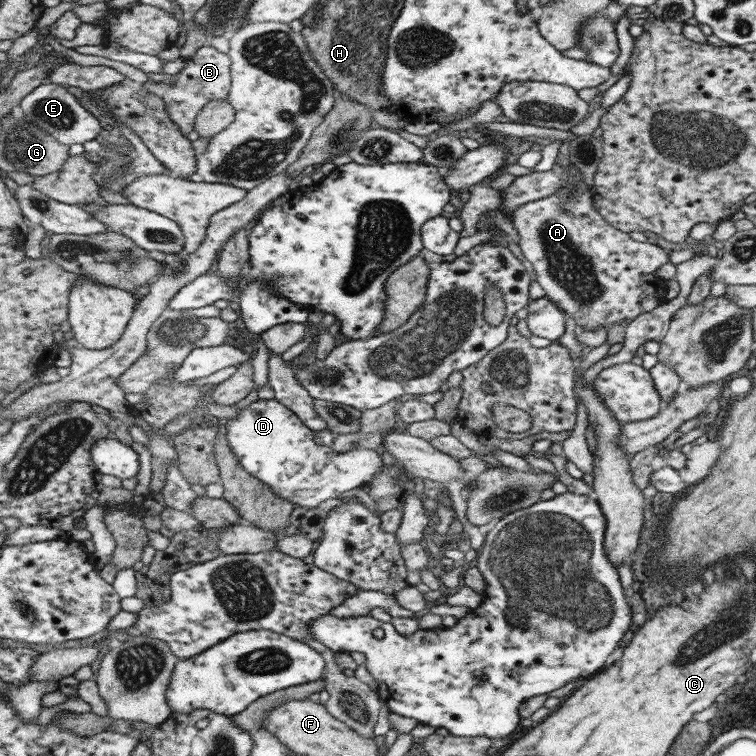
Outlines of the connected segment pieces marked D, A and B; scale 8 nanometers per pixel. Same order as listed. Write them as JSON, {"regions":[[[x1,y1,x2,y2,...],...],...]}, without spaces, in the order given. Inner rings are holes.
{"regions":[[[278,399,272,400,262,400,251,404,248,408,242,409,240,415,234,419,227,420,226,424,229,428,229,439,230,444,232,444,232,450,236,453,243,462,243,465,258,478,261,478,264,482,267,482,279,495,286,497,287,499,293,500,296,505,304,505,305,507,310,507,312,510,322,508,326,502,330,500,338,499,338,494,346,492,346,490,354,490,354,488,363,488,367,485,370,485,373,480,377,477,377,474,381,474,385,469,384,458,380,452,372,450,369,448,355,449,354,451,346,453,338,453,333,446,318,446,316,442,315,431,312,427,308,426,304,419,300,418,298,414,295,413,291,408,288,408,283,402,280,402]],[[557,191,553,196,547,198,537,197,535,202,520,207,513,217,513,225,518,230,521,237,519,244,521,250,524,252,523,255,533,264,533,268,537,274,536,280,538,280,539,284,545,289,546,296,560,307,560,311,570,314,576,321,576,324,580,326,581,331,587,330,589,333,598,330,598,328,602,328,602,326,608,330,610,326,618,324,618,322,620,322,620,324,622,324,622,322,630,322,637,316,640,316,640,314,650,312,664,304,666,294,666,289,664,288,666,288,666,281,656,275,656,270,669,262,669,251,660,247,660,245,636,242,629,234,624,234,622,230,618,230,618,228,614,228,612,224,608,224,608,222,606,222,607,220,594,208,592,196,594,195,591,191,588,191,582,192,582,194,574,196,574,198,568,198,564,192]],[[203,46,197,53,185,59,185,67,173,76,174,82,147,82,144,87,155,96,165,99,170,118,186,133,194,132,199,114,211,102,229,98,233,89,233,60,229,53,220,52,214,46]]]}

